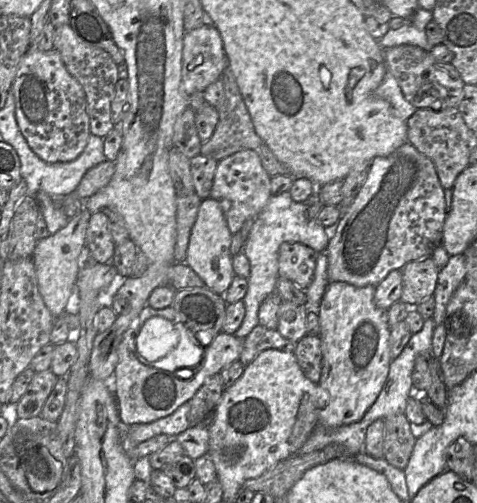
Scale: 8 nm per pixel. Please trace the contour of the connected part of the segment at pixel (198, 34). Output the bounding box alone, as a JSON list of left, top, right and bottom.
[181,22,227,97]

